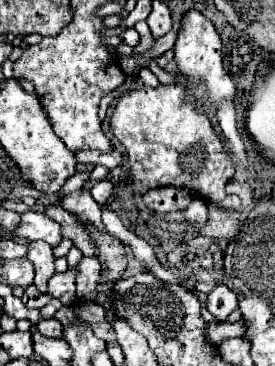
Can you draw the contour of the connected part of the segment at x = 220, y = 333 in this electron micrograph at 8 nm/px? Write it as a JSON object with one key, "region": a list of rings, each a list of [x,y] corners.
{"region":[[[213,321],[213,323],[207,323],[205,327],[205,339],[211,345],[219,345],[223,339],[229,339],[229,337],[243,337],[243,333],[245,333],[243,321],[237,321],[237,323]]]}

